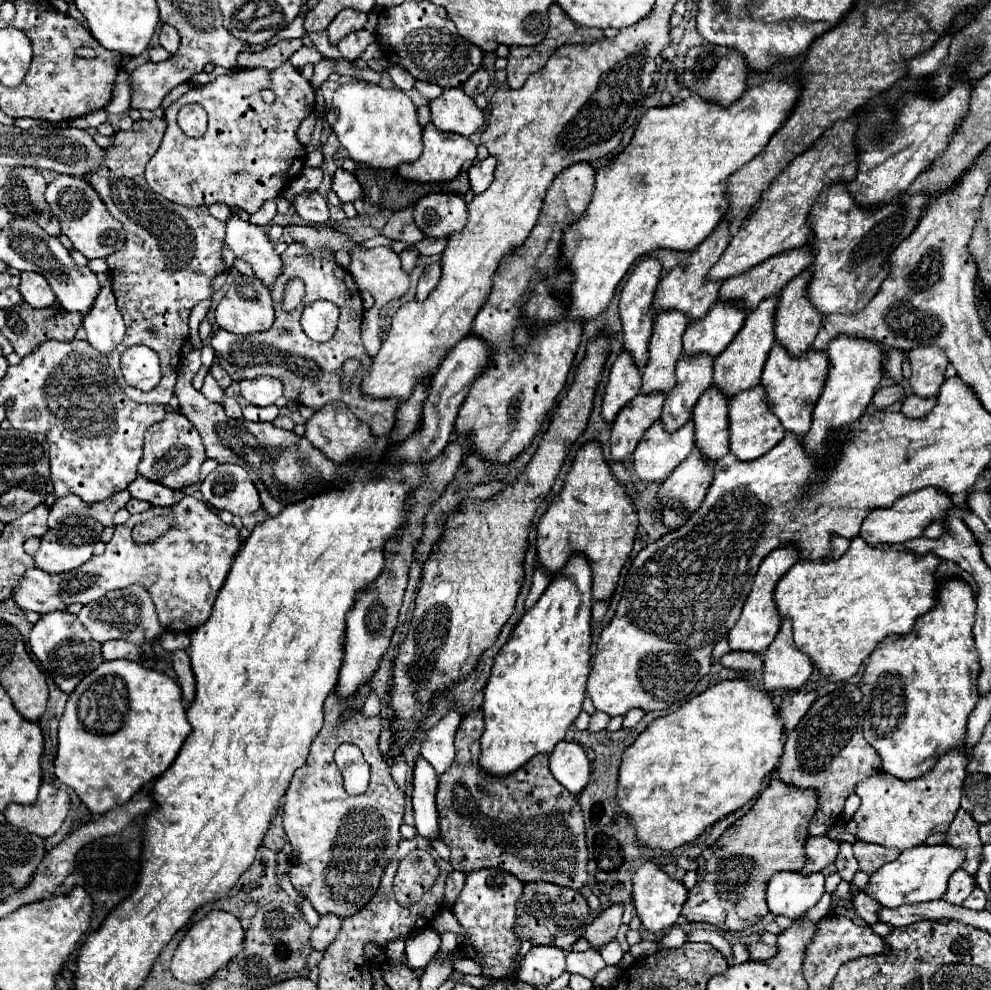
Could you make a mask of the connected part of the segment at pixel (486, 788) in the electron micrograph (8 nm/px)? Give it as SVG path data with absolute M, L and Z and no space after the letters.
M480 709L470 711L456 733L456 757L446 773L440 775L438 793L436 793L436 809L440 815L440 839L450 847L450 863L454 869L462 869L464 873L496 867L504 871L512 871L522 883L528 881L550 881L562 887L580 889L586 885L586 827L582 819L582 811L578 799L562 787L548 769L548 757L530 759L528 765L520 767L508 775L508 779L488 779L480 767L476 767L476 759L480 757L480 735L484 731L484 715Z

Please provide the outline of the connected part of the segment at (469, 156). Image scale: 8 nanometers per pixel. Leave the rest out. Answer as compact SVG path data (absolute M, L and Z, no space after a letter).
M432 123L422 127L422 143L424 143L424 149L422 149L420 159L416 159L416 163L402 163L398 167L398 173L404 179L412 179L412 181L420 181L420 183L450 181L460 173L460 169L466 161L476 159L476 145L468 137L436 131L436 127L432 127Z

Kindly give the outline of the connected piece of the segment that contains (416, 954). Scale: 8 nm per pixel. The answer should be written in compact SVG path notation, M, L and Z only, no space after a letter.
M432 927L420 932L406 941L406 965L414 971L422 971L441 945L441 937Z

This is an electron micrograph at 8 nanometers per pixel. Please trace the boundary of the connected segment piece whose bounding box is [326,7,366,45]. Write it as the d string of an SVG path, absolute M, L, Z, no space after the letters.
M342 9L334 21L328 25L328 37L330 37L330 43L338 43L342 37L346 37L348 33L352 31L358 31L358 29L364 29L364 23L366 23L366 13L358 11L358 9Z

